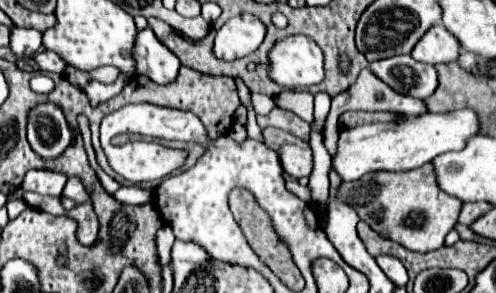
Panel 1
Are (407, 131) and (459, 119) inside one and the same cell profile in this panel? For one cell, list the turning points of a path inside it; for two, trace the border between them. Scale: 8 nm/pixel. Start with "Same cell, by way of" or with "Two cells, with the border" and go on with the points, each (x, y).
Same cell, by way of (433, 126)

